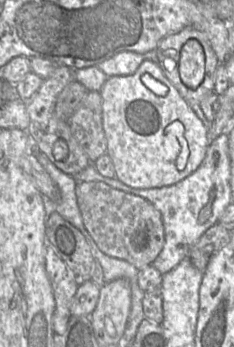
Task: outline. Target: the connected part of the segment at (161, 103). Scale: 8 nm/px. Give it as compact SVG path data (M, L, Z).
M146 59L131 75L110 76L100 93L107 154L112 159L118 180L132 188L160 188L183 180L200 166L210 145L207 128L164 75L159 64Z

